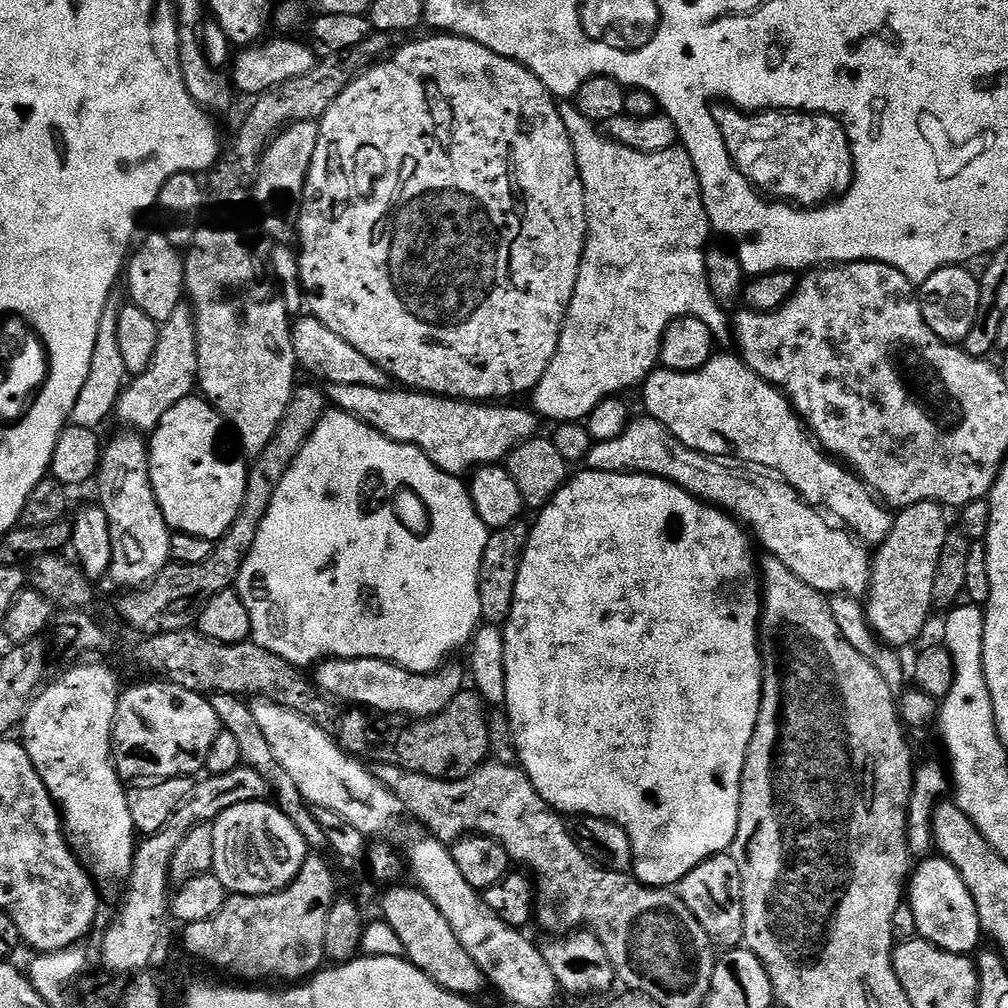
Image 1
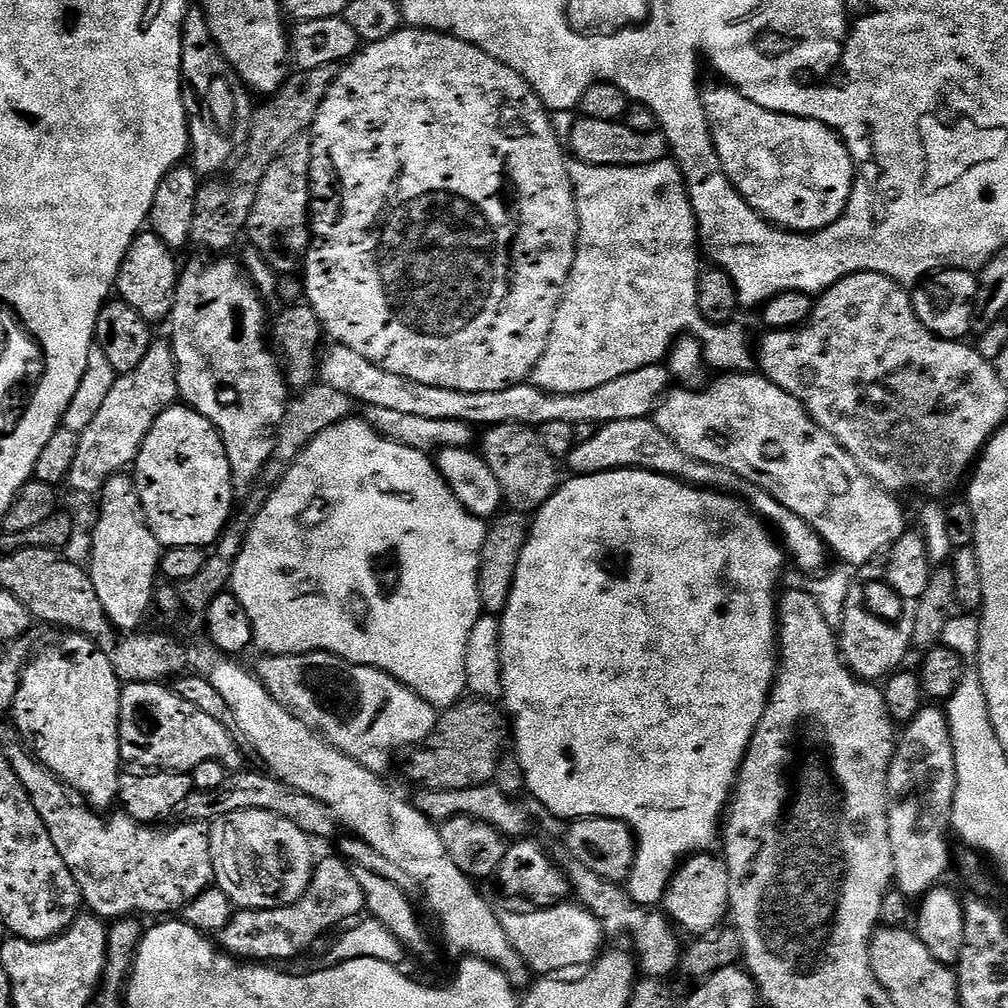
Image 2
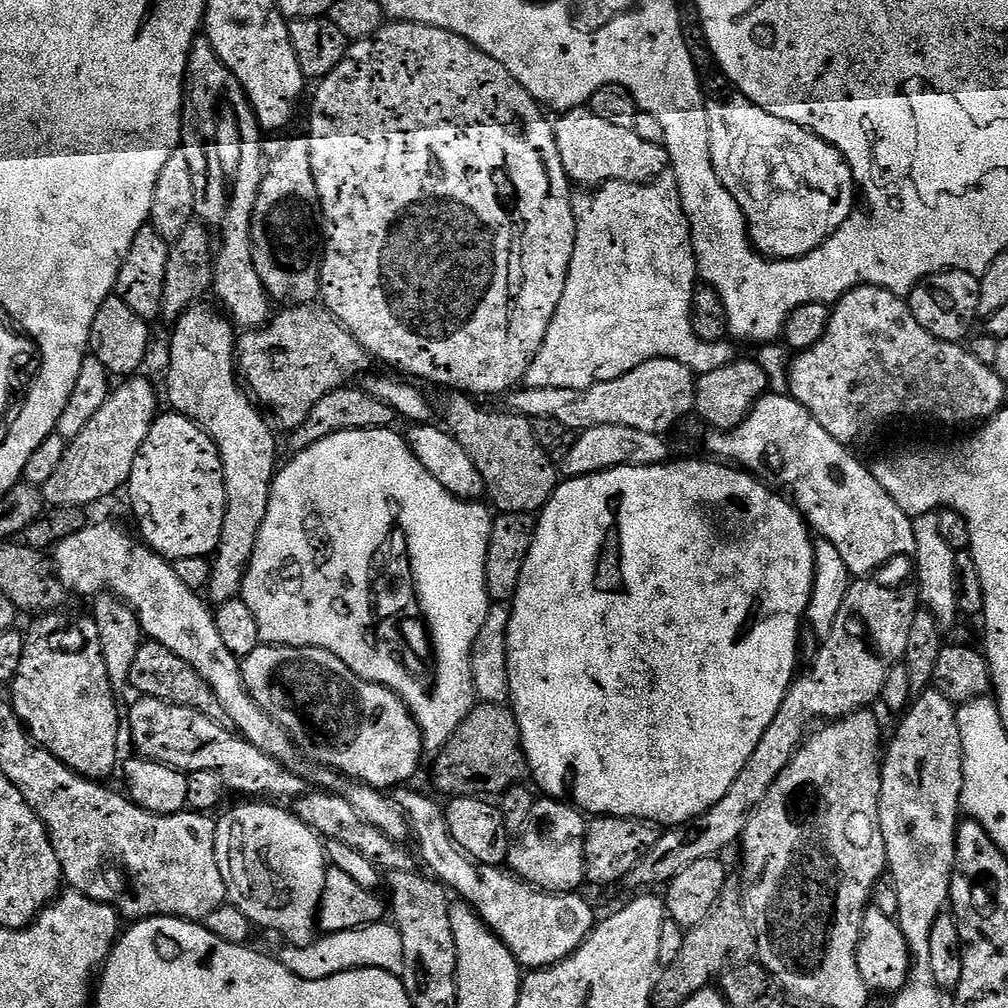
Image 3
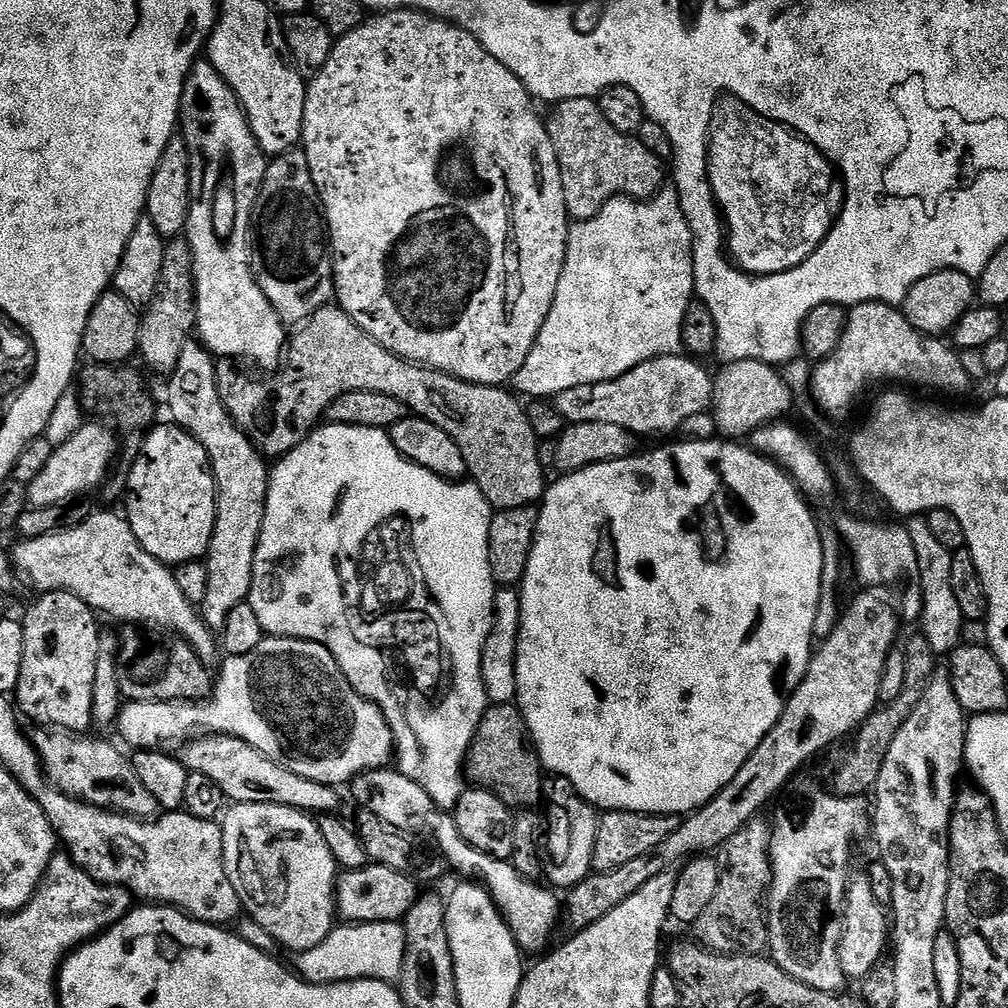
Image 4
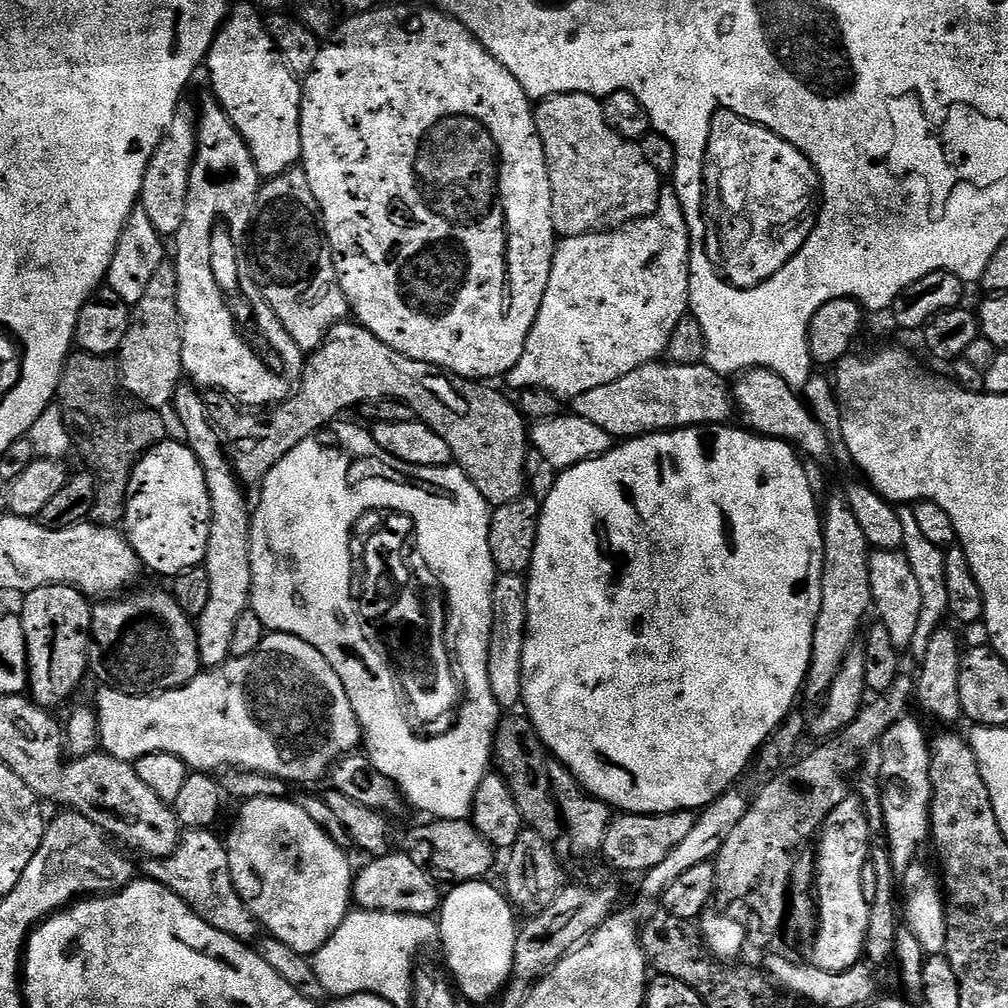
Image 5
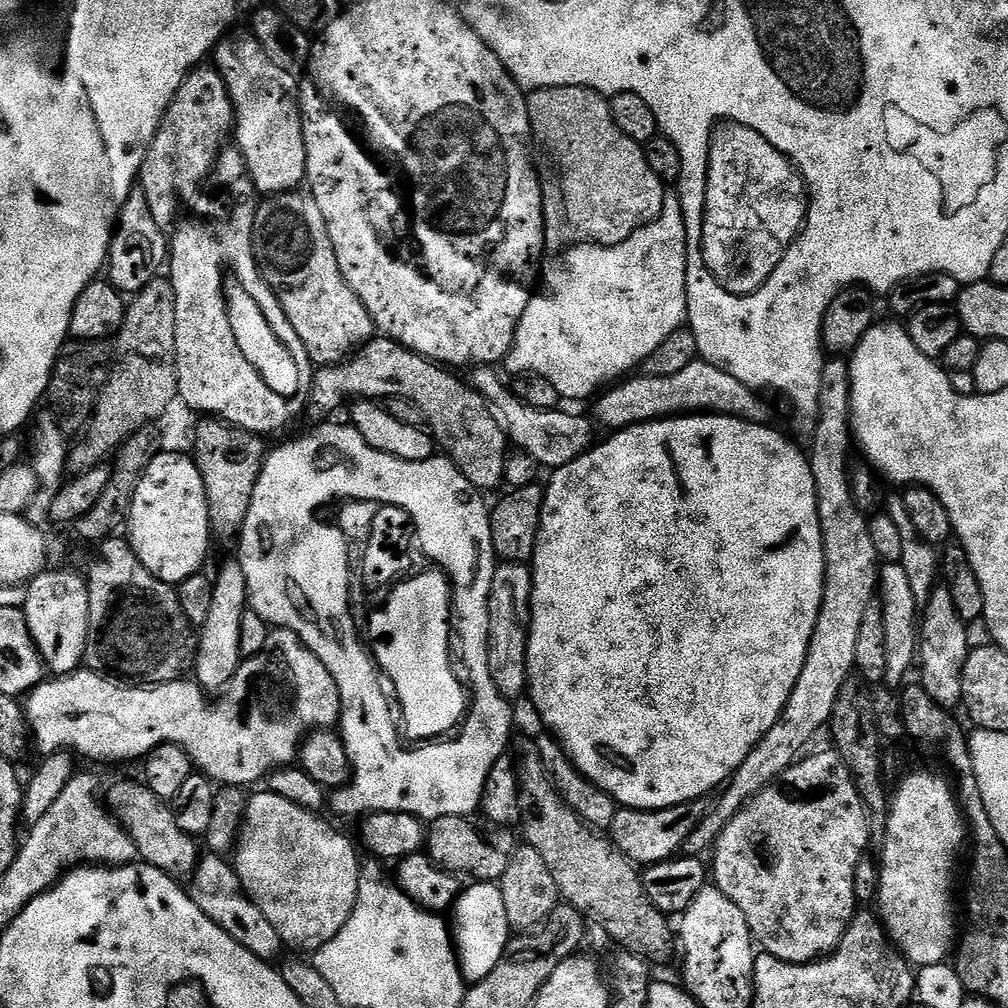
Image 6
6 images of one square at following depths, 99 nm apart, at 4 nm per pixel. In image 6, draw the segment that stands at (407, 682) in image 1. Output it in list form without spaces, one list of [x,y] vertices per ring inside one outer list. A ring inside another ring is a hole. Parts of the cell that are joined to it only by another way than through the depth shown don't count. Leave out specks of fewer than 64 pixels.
[[[272,628],[266,646],[258,654],[241,659],[239,670],[216,699],[210,698],[192,678],[133,686],[98,672],[77,670],[37,684],[27,693],[22,709],[34,748],[40,754],[67,749],[92,760],[139,761],[158,746],[177,744],[190,754],[193,765],[203,775],[220,786],[249,786],[259,780],[261,783],[276,769],[295,765],[305,739],[317,730],[335,729],[340,718],[340,695],[334,678],[330,678],[330,670],[318,662],[298,634],[285,628]]]

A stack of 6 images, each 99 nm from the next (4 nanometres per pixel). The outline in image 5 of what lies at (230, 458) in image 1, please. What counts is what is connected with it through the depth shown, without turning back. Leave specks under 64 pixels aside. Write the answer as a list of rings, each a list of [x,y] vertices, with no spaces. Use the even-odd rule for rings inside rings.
[[[172,439],[155,444],[137,462],[122,521],[128,545],[138,554],[141,565],[165,578],[203,565],[212,525],[206,474],[187,443]]]

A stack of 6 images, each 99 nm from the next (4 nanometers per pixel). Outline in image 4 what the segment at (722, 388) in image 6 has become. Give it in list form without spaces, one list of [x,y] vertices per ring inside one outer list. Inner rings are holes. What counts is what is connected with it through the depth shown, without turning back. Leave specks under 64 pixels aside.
[[[684,354],[659,356],[650,362],[642,362],[642,366],[634,366],[634,370],[613,380],[562,390],[554,397],[554,403],[558,414],[562,414],[569,425],[614,422],[614,426],[622,426],[622,430],[637,438],[668,436],[687,420],[703,412],[705,415],[711,409],[714,376],[700,364],[703,363],[699,359]]]

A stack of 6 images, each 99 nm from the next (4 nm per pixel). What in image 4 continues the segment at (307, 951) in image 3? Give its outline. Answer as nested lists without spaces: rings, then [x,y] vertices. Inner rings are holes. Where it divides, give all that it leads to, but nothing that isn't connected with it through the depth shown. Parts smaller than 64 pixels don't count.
[[[344,924],[333,927],[332,933],[318,946],[295,953],[295,971],[310,984],[337,984],[343,980],[399,981],[404,965],[404,930],[395,924]]]

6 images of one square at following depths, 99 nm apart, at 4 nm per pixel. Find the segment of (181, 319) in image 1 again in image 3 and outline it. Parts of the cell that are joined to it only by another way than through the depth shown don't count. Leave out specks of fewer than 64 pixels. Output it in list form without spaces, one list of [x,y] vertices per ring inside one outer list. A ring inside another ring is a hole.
[[[137,374],[109,391],[106,402],[94,418],[90,418],[86,430],[78,434],[78,438],[70,441],[58,470],[54,470],[54,476],[50,482],[42,486],[45,505],[54,508],[78,508],[98,498],[119,493],[125,487],[130,478],[130,470],[134,470],[134,458],[138,458],[138,450],[142,450],[142,442],[146,442],[146,434],[150,434],[150,426],[156,421],[158,409],[156,409],[156,388],[148,380],[143,380],[143,375]]]

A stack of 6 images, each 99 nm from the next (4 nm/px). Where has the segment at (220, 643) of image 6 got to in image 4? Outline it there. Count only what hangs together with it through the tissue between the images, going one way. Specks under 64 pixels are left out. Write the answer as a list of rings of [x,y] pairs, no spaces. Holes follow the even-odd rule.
[[[189,342],[182,350],[182,355],[178,357],[178,366],[174,366],[167,380],[168,408],[173,416],[171,419],[177,428],[185,428],[203,446],[208,455],[208,461],[212,463],[212,477],[216,479],[216,521],[206,557],[210,586],[206,586],[206,598],[198,607],[209,628],[222,630],[234,606],[245,603],[252,589],[254,562],[268,497],[270,464],[265,457],[260,455],[260,451],[256,449],[251,438],[230,418],[220,393],[216,391],[216,360],[203,344]]]

